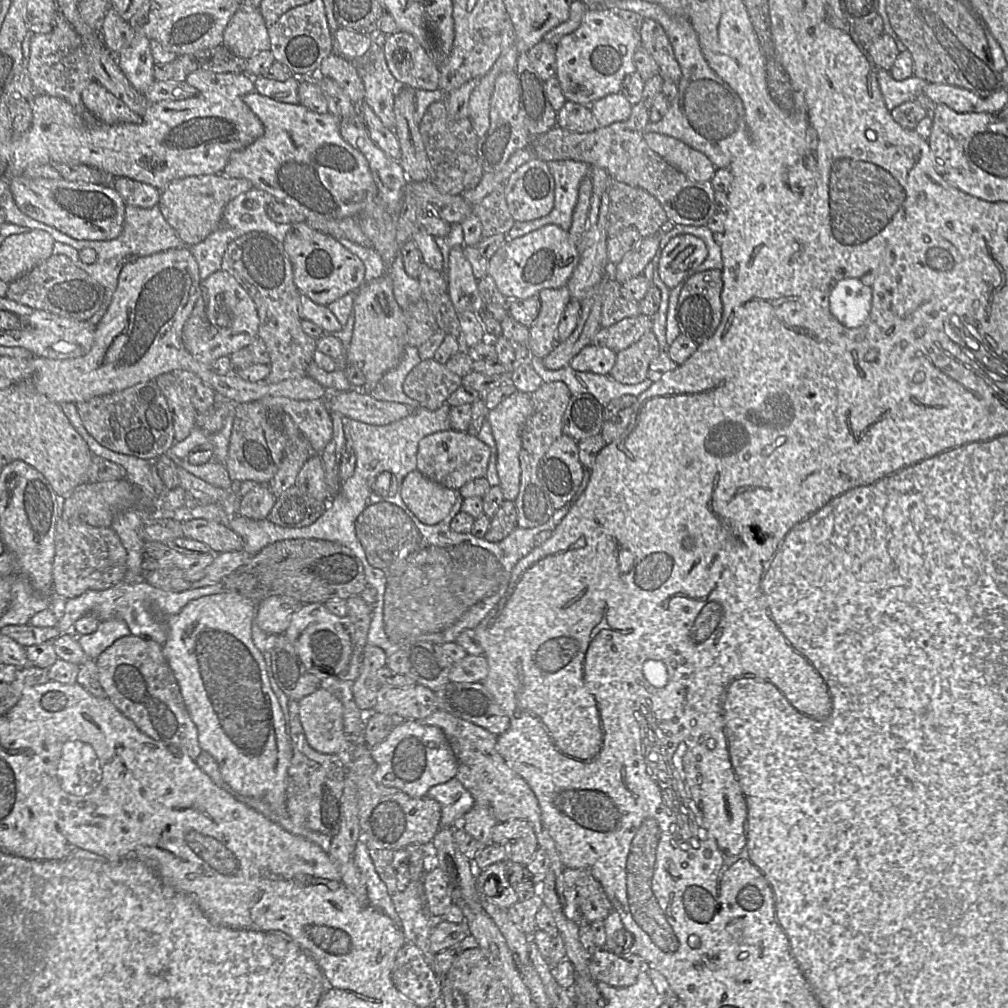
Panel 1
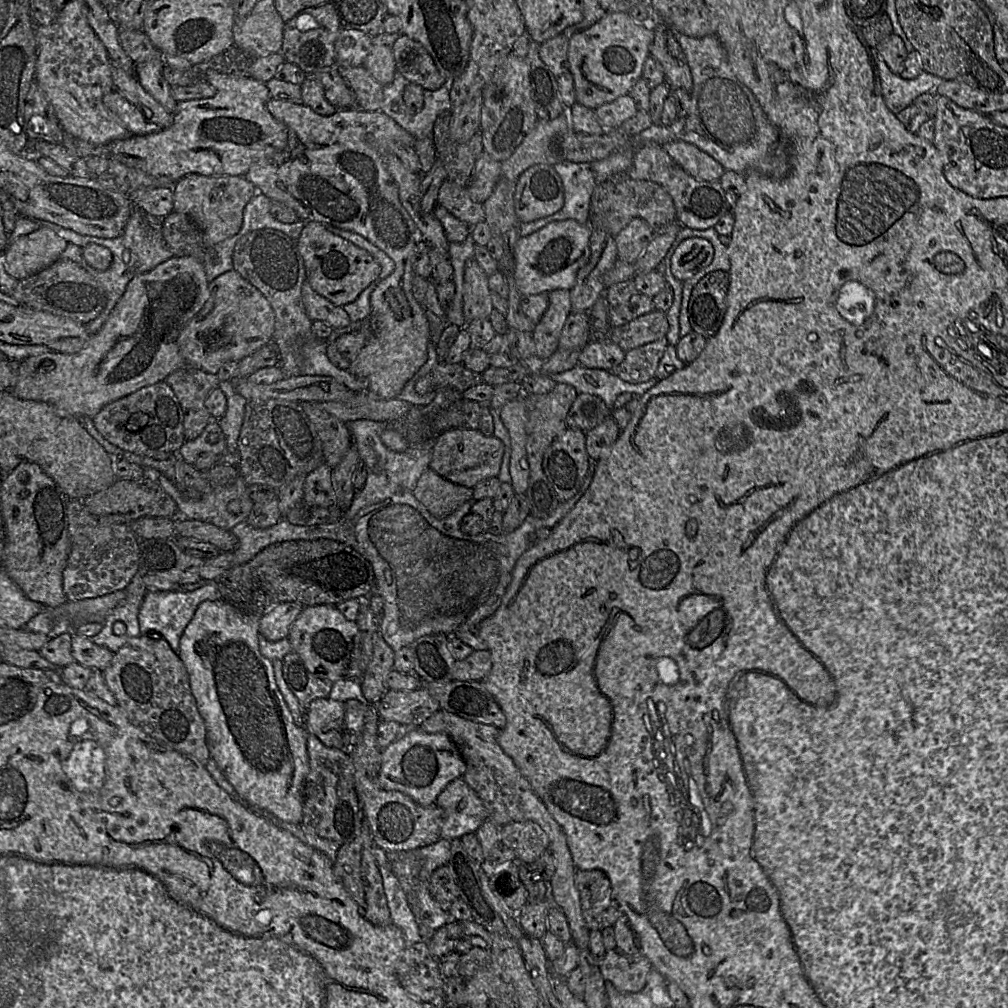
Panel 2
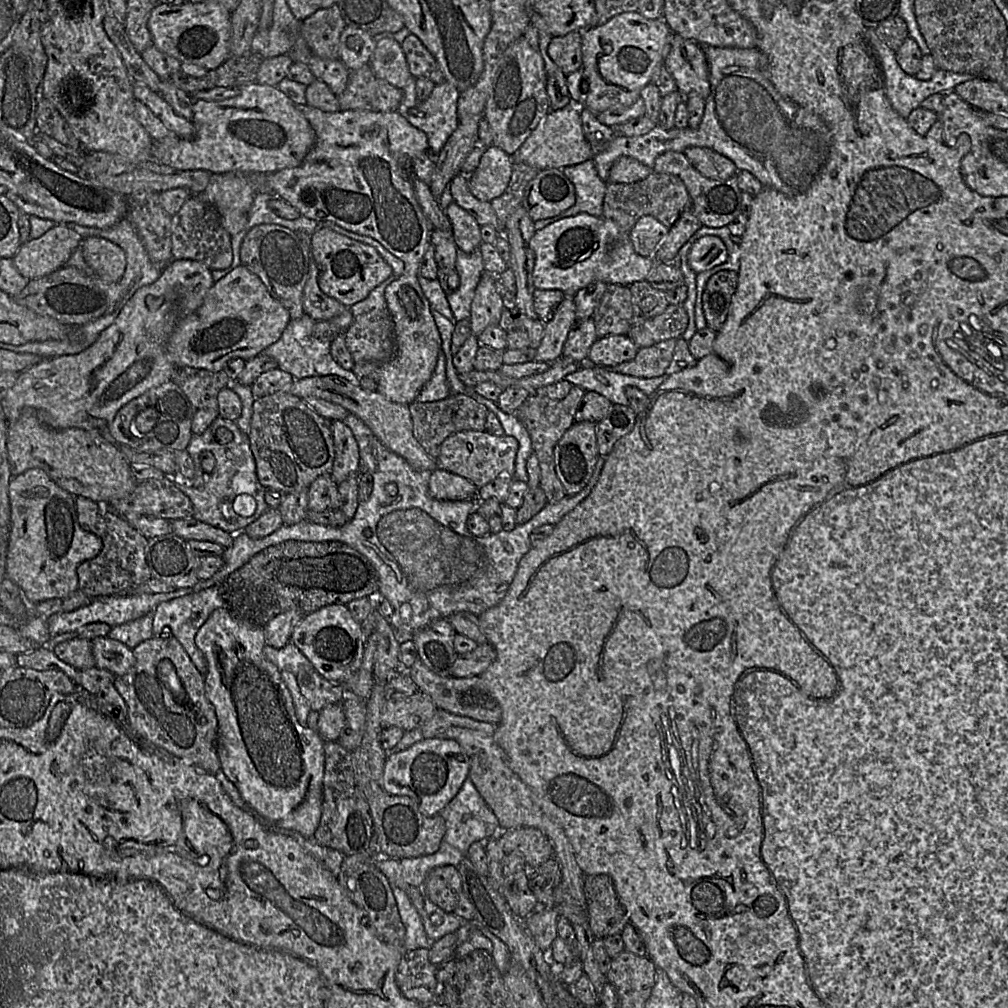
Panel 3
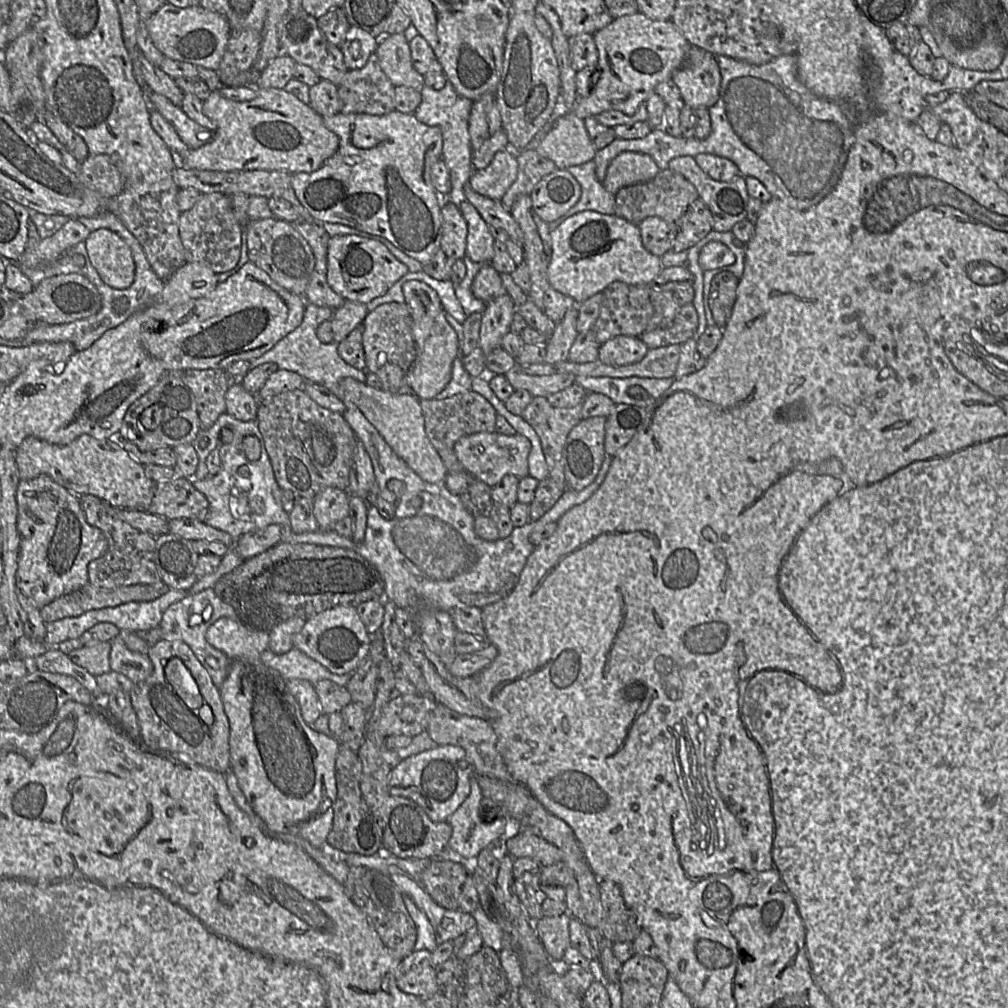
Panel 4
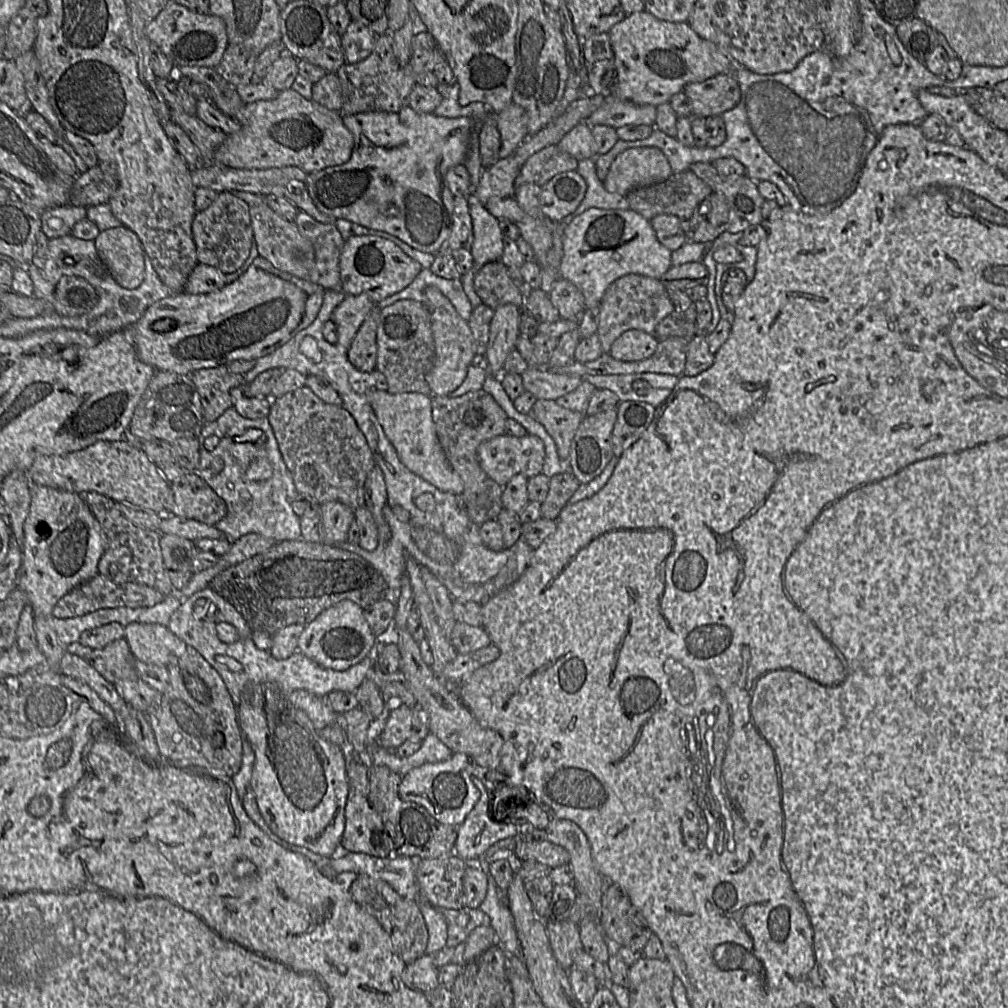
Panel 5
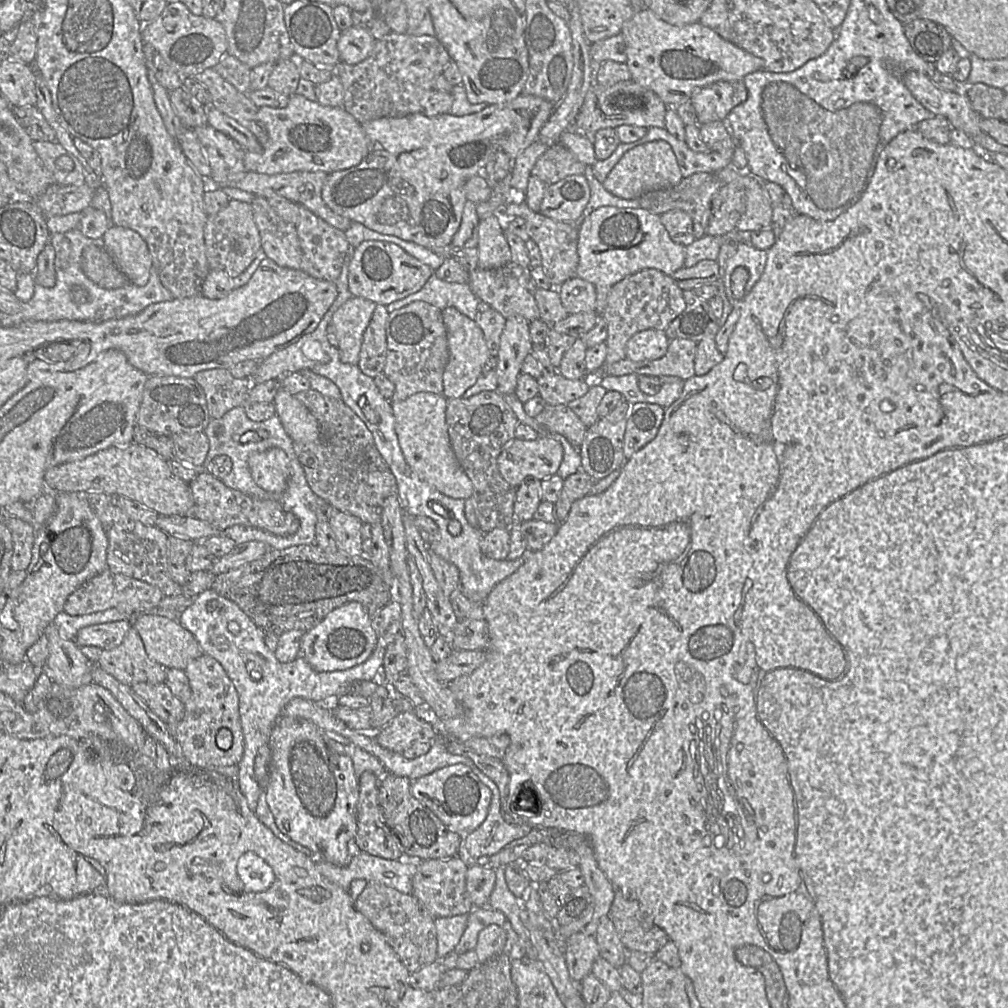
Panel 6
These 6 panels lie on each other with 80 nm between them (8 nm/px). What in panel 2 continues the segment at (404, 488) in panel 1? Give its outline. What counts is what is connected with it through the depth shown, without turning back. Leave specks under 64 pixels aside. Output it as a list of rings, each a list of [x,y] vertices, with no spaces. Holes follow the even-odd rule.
[[[428,469],[419,478],[413,494],[434,517],[441,519],[472,499],[473,489],[455,484]]]

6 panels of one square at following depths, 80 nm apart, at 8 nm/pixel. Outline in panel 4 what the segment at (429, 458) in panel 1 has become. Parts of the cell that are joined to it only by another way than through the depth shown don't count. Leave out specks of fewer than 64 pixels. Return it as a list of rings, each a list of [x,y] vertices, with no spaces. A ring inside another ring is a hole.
[[[480,432],[461,437],[454,446],[455,454],[465,472],[493,487],[505,476],[513,475],[519,479],[529,476],[528,456],[531,451],[530,441],[523,435],[504,435],[496,432]]]

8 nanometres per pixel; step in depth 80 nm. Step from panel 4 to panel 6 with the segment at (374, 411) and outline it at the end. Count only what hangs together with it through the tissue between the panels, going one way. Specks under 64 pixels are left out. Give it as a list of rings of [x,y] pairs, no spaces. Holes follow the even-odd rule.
[[[432,392],[416,393],[400,402],[391,401],[395,417],[395,431],[407,464],[419,478],[451,498],[466,500],[472,496],[473,484],[457,460],[450,442],[446,423],[447,402],[448,398],[442,393]]]

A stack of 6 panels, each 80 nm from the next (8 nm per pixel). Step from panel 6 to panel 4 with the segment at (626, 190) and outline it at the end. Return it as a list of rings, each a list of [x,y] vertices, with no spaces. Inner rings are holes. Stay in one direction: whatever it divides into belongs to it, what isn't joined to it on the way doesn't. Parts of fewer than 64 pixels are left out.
[[[625,151],[611,161],[602,184],[607,191],[615,194],[623,187],[653,179],[660,171],[651,156]]]

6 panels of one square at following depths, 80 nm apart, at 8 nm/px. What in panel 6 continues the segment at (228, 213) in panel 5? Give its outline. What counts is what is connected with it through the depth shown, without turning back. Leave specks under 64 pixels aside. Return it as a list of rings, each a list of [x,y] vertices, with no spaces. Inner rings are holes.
[[[230,199],[218,213],[208,216],[204,227],[204,242],[210,269],[225,271],[231,278],[241,274],[261,249],[260,235],[253,218],[251,204]]]

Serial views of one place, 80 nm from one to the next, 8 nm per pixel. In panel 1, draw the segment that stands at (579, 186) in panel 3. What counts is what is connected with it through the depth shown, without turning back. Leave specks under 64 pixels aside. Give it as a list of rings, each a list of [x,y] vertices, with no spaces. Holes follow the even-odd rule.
[[[555,160],[547,162],[555,181],[555,201],[550,213],[530,221],[515,221],[505,234],[508,239],[524,236],[546,225],[557,225],[568,230],[578,200],[579,185],[587,176],[589,164],[576,160]]]

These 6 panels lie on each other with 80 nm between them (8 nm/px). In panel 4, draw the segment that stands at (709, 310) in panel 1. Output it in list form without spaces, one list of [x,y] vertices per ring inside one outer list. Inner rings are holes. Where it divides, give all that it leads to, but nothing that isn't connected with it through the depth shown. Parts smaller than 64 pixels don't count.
[[[729,270],[719,273],[711,281],[709,307],[715,325],[720,328],[724,328],[731,317],[739,282],[740,277]]]

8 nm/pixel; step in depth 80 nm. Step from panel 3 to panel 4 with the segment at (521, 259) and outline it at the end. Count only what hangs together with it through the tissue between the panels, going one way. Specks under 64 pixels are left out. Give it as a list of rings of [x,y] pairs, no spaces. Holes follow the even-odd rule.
[[[529,194],[519,196],[513,203],[511,215],[518,223],[522,233],[524,260],[529,269],[531,286],[528,299],[542,309],[546,291],[551,287],[548,280],[548,265],[552,253],[551,229],[533,210]]]

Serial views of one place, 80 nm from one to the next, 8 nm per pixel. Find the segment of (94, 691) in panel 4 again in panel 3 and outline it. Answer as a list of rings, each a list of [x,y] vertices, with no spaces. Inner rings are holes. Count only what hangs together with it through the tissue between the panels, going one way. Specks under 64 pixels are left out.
[[[38,647],[32,651],[16,655],[17,666],[34,670],[55,670],[69,676],[77,685],[80,683],[80,670],[60,660],[51,648]]]

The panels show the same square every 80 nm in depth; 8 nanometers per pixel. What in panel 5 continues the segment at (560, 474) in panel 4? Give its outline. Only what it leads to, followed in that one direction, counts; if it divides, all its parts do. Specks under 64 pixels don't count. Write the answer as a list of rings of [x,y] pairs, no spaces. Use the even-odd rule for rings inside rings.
[[[538,399],[528,415],[545,428],[556,444],[559,458],[567,462],[572,440],[586,415],[544,399]]]

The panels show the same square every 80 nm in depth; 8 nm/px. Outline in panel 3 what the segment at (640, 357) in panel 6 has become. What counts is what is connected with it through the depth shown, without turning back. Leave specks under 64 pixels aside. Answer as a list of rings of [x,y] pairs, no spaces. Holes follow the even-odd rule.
[[[608,335],[597,338],[590,348],[587,362],[609,367],[632,360],[639,347],[627,335]]]

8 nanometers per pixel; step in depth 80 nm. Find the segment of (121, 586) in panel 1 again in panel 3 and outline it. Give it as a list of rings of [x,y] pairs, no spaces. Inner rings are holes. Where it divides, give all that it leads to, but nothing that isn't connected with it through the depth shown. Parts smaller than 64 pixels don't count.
[[[216,586],[162,602],[152,612],[153,638],[174,637],[183,646],[197,669],[202,674],[205,674],[207,671],[207,661],[195,644],[195,636],[208,616],[218,608],[228,608],[228,605],[219,595]]]

